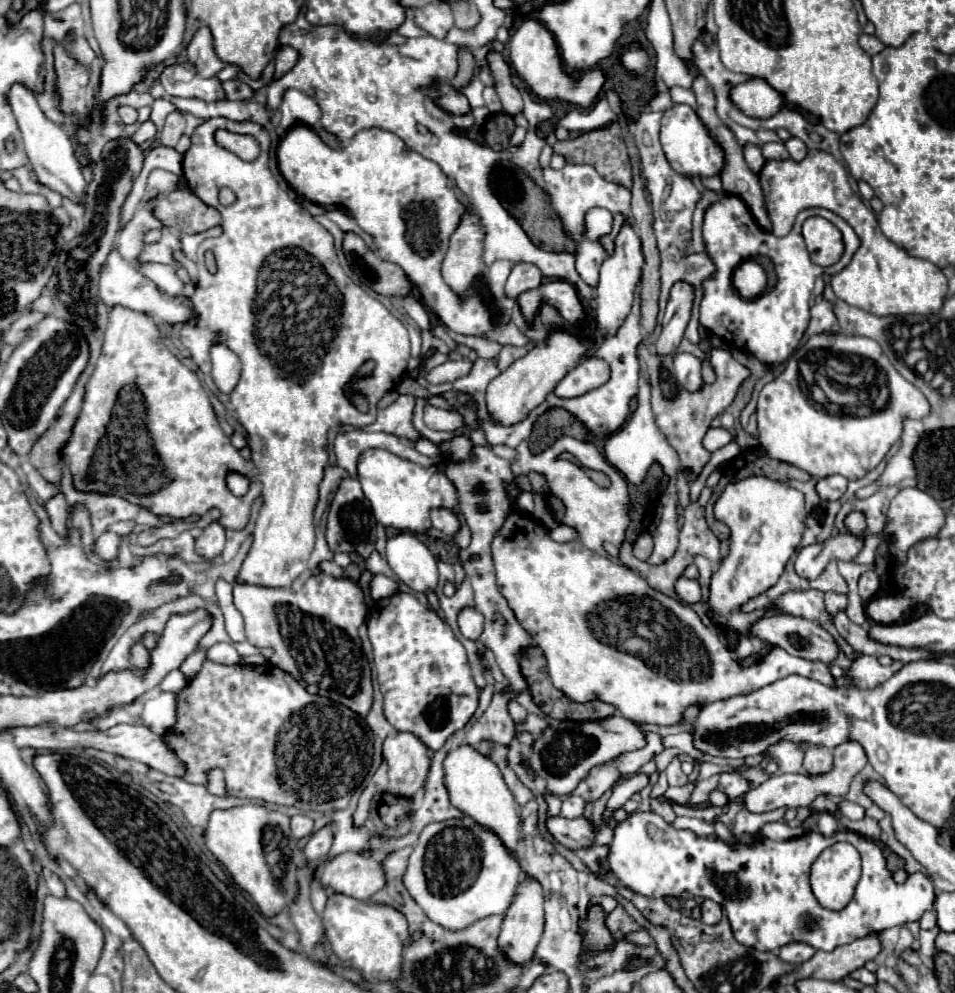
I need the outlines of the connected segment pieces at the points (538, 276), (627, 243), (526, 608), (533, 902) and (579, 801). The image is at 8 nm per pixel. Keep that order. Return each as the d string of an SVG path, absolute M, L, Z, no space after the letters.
M516 263L512 267L512 273L506 281L506 295L508 297L518 297L520 293L524 291L530 291L530 289L536 289L538 285L542 283L542 273L536 265L532 263Z
M624 221L620 233L614 239L614 253L604 259L600 267L600 281L596 287L596 295L592 299L592 313L596 319L596 333L602 333L604 337L616 335L620 325L624 323L626 315L630 313L632 301L634 301L634 289L642 277L644 267L644 253L642 253L642 241L638 233L634 231L632 221Z
M518 509L508 511L500 531L492 539L492 557L502 597L508 601L518 623L542 649L552 683L576 703L598 699L618 707L630 721L668 727L682 723L684 711L692 705L704 707L734 695L748 695L790 673L820 679L824 685L836 687L836 679L826 665L788 655L784 649L772 649L760 663L742 667L726 647L726 641L714 629L706 627L688 605L652 589L642 575L616 565L608 557L600 557L580 541L556 543L542 523Z
M526 879L524 883L518 885L516 899L510 905L510 909L506 911L502 931L500 931L500 937L498 937L498 945L502 947L502 951L516 963L528 963L534 955L534 949L536 949L540 937L542 937L542 929L544 929L542 903L544 903L544 895L542 895L542 889L536 881Z
M570 795L564 799L562 803L562 817L568 817L568 819L574 819L574 817L580 817L584 813L584 807L586 807L586 801L578 795Z

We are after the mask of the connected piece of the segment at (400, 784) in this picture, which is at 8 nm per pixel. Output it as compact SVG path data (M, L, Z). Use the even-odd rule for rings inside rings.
M400 731L400 733L394 733L390 735L386 741L384 741L384 753L382 753L382 765L378 767L378 771L374 773L374 777L370 779L370 783L366 785L364 793L360 795L360 801L358 801L358 809L354 813L354 823L356 825L362 825L368 817L368 809L370 809L370 803L374 797L382 795L382 793L394 793L394 795L402 795L402 797L412 797L420 787L422 783L426 781L426 775L428 775L428 769L430 769L430 757L428 757L428 747L422 743L420 737L416 737L414 733L408 733L408 731Z

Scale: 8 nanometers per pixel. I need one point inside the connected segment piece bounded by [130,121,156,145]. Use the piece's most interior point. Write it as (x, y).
(146, 131)

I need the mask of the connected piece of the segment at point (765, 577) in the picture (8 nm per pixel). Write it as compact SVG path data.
M752 475L726 485L714 505L714 517L730 527L730 553L712 575L710 607L716 615L728 615L748 599L772 587L784 571L786 561L800 545L804 531L804 493L784 481Z

